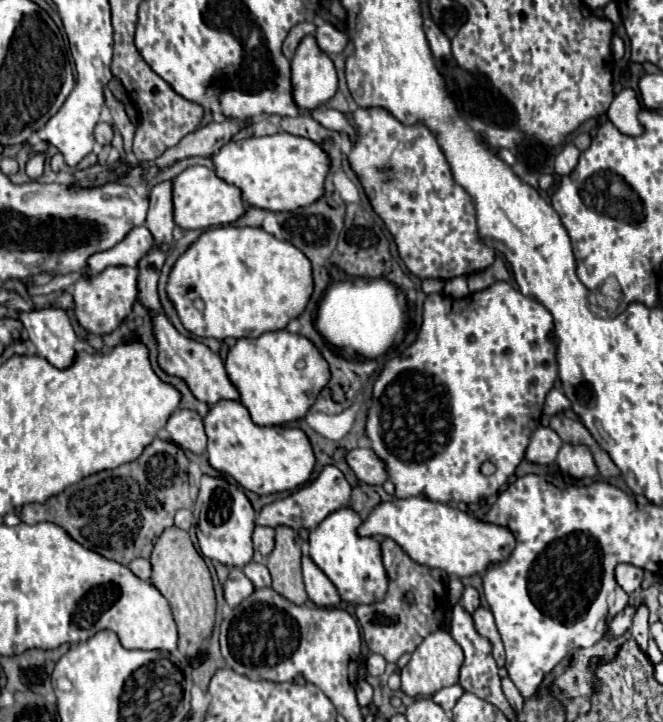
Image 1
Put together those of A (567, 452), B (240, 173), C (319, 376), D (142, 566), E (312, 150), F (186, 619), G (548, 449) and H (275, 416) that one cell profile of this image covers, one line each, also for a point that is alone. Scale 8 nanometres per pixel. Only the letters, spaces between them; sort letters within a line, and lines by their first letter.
A
B E
C H
D
F
G

